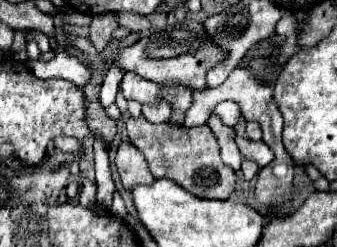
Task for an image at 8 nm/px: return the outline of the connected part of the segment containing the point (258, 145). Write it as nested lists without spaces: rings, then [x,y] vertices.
[[[236,138],[236,144],[238,144],[238,148],[240,148],[240,154],[242,154],[242,158],[248,158],[248,160],[254,160],[260,168],[262,166],[266,166],[266,164],[270,164],[272,162],[272,158],[274,158],[274,154],[272,154],[272,150],[264,144],[264,142],[250,142],[250,140],[246,140],[246,138]]]

